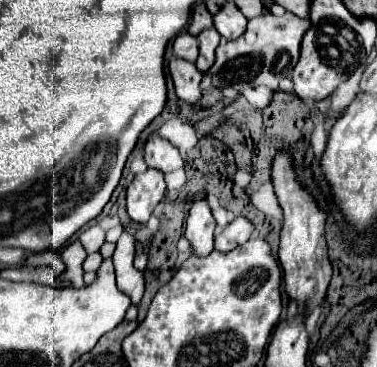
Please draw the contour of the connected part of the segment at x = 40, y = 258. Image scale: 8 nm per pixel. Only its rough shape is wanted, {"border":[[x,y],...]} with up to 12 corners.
{"border":[[45,250],[27,258],[27,266],[49,266],[61,276],[65,264],[59,252]]}

